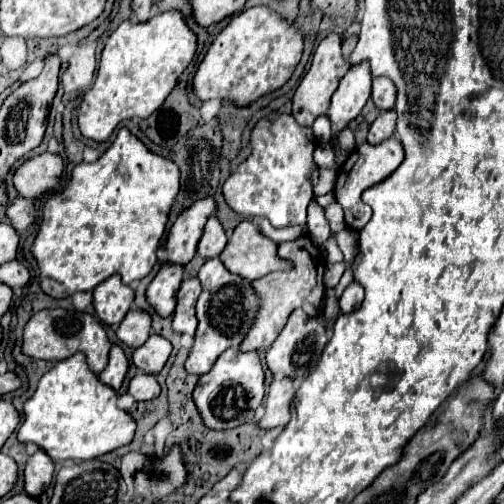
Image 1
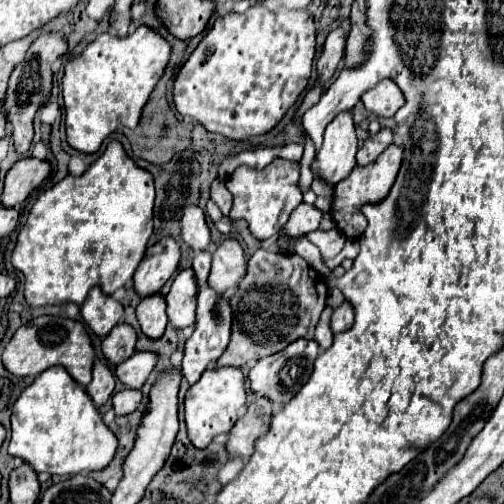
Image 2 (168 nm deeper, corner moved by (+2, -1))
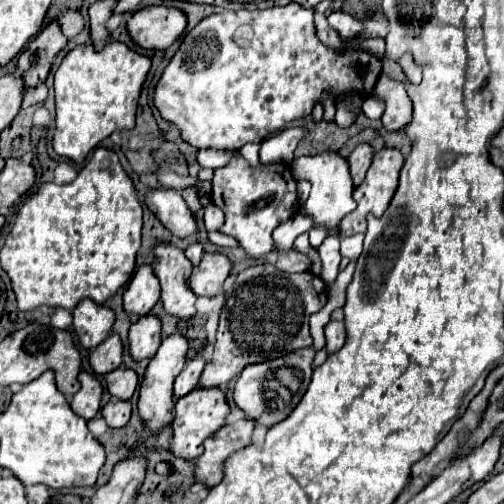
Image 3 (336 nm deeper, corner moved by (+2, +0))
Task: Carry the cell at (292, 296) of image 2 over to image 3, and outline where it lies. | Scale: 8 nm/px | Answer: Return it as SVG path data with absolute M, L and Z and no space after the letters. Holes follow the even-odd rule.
M263 263L241 271L231 291L225 293L225 305L219 315L217 341L211 361L201 373L199 387L225 387L249 363L277 359L289 351L309 347L309 317L327 303L327 285L321 277L305 273L283 273L275 265Z

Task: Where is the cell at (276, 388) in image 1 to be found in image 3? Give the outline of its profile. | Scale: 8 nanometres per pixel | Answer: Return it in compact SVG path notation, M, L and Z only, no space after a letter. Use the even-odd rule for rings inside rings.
M245 417L205 439L205 451L195 463L195 483L203 483L209 489L215 487L223 479L223 461L251 443L253 427L255 421Z

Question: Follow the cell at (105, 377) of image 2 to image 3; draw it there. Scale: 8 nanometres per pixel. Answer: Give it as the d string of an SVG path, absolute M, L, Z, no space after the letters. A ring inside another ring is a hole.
M85 371L79 373L79 383L81 383L81 389L71 399L71 409L73 409L73 413L77 413L85 421L89 421L101 409L103 387L101 387L99 379L93 373L85 373Z

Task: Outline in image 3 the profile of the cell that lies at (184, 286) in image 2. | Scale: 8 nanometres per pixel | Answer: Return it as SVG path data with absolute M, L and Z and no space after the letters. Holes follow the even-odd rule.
M157 245L153 255L157 259L153 271L161 283L161 301L165 311L179 319L191 319L195 315L197 297L187 287L187 279L193 265L175 245Z

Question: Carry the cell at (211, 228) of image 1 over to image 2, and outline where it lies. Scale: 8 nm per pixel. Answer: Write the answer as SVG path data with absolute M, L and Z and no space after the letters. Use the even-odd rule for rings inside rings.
M199 206L183 208L181 238L195 252L211 250L211 232L209 232L209 226L205 220L205 212Z

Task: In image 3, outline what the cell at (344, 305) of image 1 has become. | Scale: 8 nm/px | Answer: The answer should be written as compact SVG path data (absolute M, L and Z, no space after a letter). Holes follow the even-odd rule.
M331 321L325 327L325 339L327 339L327 343L325 343L327 353L329 355L337 353L345 343L345 325L343 325L343 321Z

